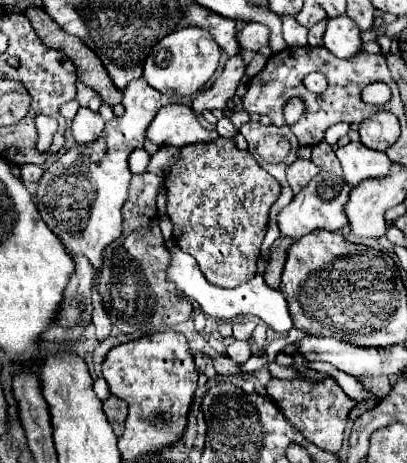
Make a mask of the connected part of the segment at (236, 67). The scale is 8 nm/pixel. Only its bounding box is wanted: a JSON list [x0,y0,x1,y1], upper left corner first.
[193,48,245,116]

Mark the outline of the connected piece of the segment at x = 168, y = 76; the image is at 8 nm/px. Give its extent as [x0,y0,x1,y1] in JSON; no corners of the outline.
[143,28,221,96]

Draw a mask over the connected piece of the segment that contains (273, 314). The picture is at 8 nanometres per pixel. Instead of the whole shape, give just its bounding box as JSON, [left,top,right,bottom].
[167,248,293,332]

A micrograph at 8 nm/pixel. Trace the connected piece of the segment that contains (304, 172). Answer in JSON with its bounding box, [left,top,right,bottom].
[287,160,319,194]

